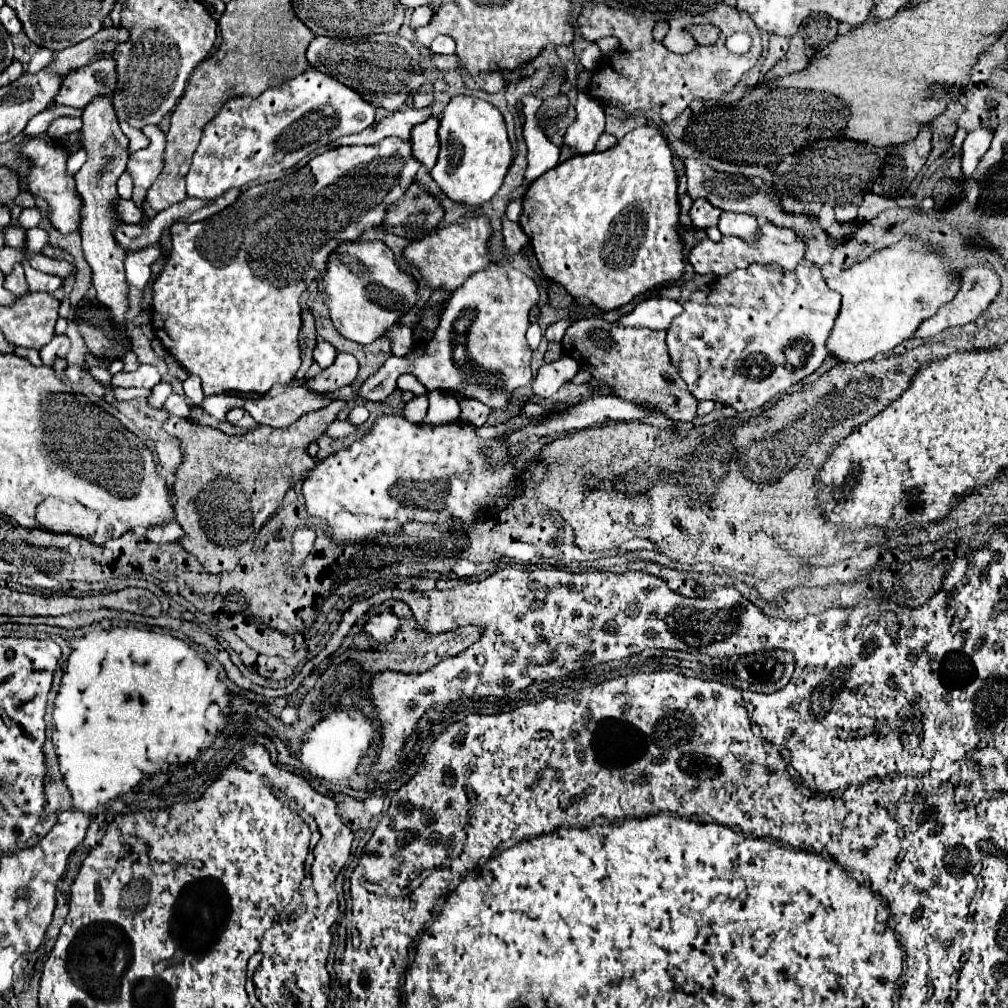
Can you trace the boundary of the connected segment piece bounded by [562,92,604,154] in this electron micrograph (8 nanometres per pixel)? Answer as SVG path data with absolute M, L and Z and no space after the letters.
M586 92L578 94L578 100L584 100L582 114L578 112L576 122L568 126L568 140L562 140L562 146L576 150L578 154L594 152L598 136L604 132L604 110L602 106Z

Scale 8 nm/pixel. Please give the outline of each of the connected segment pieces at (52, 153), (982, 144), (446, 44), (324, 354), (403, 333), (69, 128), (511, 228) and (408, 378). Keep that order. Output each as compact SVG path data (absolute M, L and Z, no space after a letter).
M36 136L24 142L24 146L20 148L20 158L30 160L30 170L26 176L20 176L20 182L24 182L24 188L34 194L40 196L48 202L48 216L50 216L50 224L60 230L62 234L72 234L80 230L80 206L82 200L78 198L76 186L74 186L74 176L68 174L66 170L66 160L68 160L68 152L64 150L64 146L60 144L48 144L44 138Z
M972 130L964 144L962 144L962 174L964 176L972 176L972 172L976 170L978 162L982 160L982 156L988 152L990 142L992 142L994 134L988 134L988 130Z
M438 36L432 42L432 52L434 54L454 54L454 40L450 36Z
M320 338L316 344L316 350L314 350L314 360L318 362L318 366L328 368L328 366L332 366L334 358L336 358L336 350L332 350L332 346L328 346L328 342L324 342Z
M392 326L386 332L386 338L392 342L392 354L394 356L408 356L414 350L414 338L412 330L408 326Z
M58 118L50 124L48 128L48 136L50 138L62 138L66 134L78 132L82 128L82 118Z
M506 212L502 214L502 234L504 234L504 254L514 256L520 252L520 248L528 242L528 236L524 234L522 226L518 222L510 222Z
M402 374L397 379L397 387L403 391L414 392L416 396L420 396L420 394L426 392L424 386L420 386L420 382L416 380L416 376L412 376L412 374Z

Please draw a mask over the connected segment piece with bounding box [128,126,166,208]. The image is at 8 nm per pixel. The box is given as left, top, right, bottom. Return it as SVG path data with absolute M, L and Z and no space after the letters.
M144 126L142 132L150 140L150 144L148 144L148 148L132 154L128 160L128 170L134 178L132 202L138 208L144 208L146 192L152 186L152 182L158 178L158 174L162 172L162 162L164 162L162 154L164 154L164 146L166 146L166 136L158 126Z

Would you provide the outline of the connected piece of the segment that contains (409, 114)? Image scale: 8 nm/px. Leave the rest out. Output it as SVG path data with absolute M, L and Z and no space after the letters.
M408 108L402 112L394 112L392 116L382 118L380 122L372 124L370 128L356 132L356 134L348 134L338 138L332 146L346 146L346 144L378 144L380 140L388 138L388 136L396 136L402 140L410 140L410 132L416 124L426 122L432 116L430 108Z

